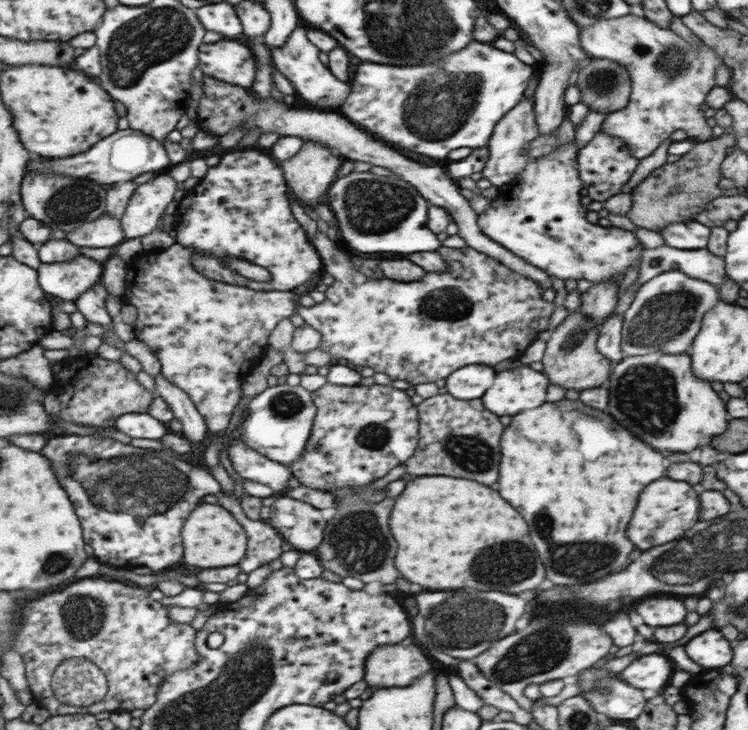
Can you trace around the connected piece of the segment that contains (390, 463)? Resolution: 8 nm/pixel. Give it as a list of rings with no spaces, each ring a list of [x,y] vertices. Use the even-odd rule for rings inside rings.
[[[326,383],[318,390],[315,390],[315,406],[319,406],[319,414],[315,414],[315,434],[311,434],[311,446],[307,446],[307,454],[303,454],[303,458],[299,462],[290,465],[289,468],[294,478],[299,482],[299,485],[311,488],[312,490],[334,490],[334,488],[344,488],[345,486],[365,486],[369,485],[378,478],[385,476],[391,468],[402,464],[413,456],[415,449],[418,448],[417,444],[417,416],[415,406],[411,404],[409,396],[403,390],[396,390],[390,385],[377,385],[372,386],[336,386]]]

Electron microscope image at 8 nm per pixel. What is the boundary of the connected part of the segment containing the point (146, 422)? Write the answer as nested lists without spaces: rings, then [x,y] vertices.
[[[130,413],[120,417],[115,428],[131,438],[149,438],[159,440],[170,431],[168,425],[151,417],[148,413]]]

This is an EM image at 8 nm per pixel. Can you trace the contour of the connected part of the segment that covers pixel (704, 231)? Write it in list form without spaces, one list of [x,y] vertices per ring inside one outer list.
[[[697,221],[673,223],[656,232],[663,237],[663,244],[677,250],[699,250],[706,248],[709,227]]]

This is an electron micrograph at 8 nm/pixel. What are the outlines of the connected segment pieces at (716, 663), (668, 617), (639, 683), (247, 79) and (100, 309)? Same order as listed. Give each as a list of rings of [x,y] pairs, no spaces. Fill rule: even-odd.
[[[707,630],[691,638],[685,644],[685,652],[697,666],[707,670],[725,668],[731,660],[731,646],[717,630]]]
[[[667,596],[645,598],[643,602],[635,604],[635,612],[643,618],[647,626],[673,626],[681,624],[685,618],[683,604]]]
[[[646,654],[632,660],[618,674],[622,676],[623,682],[652,694],[660,692],[669,683],[673,670],[673,664],[663,656]]]
[[[231,38],[203,44],[199,62],[200,70],[206,76],[229,82],[233,86],[251,88],[258,76],[254,51],[247,44]]]
[[[99,280],[93,288],[79,297],[75,304],[77,309],[84,315],[87,323],[101,324],[106,328],[111,326],[113,318],[106,307],[107,297],[108,293],[102,280]]]

